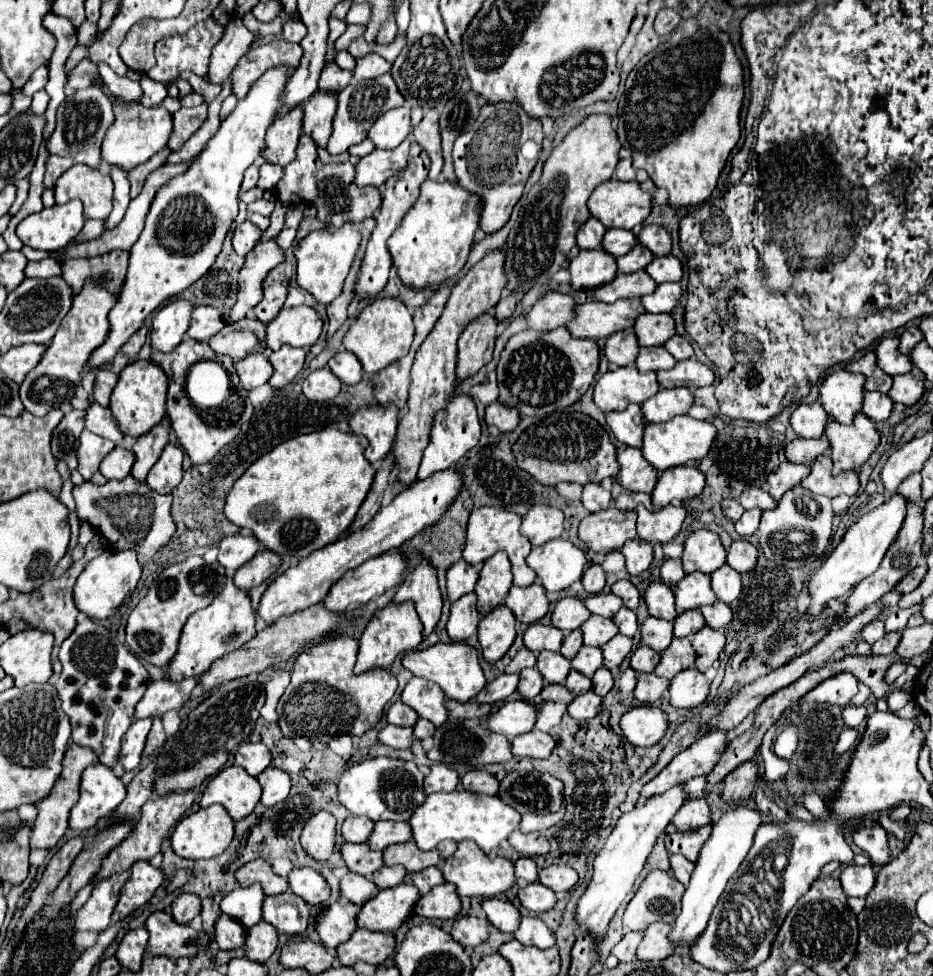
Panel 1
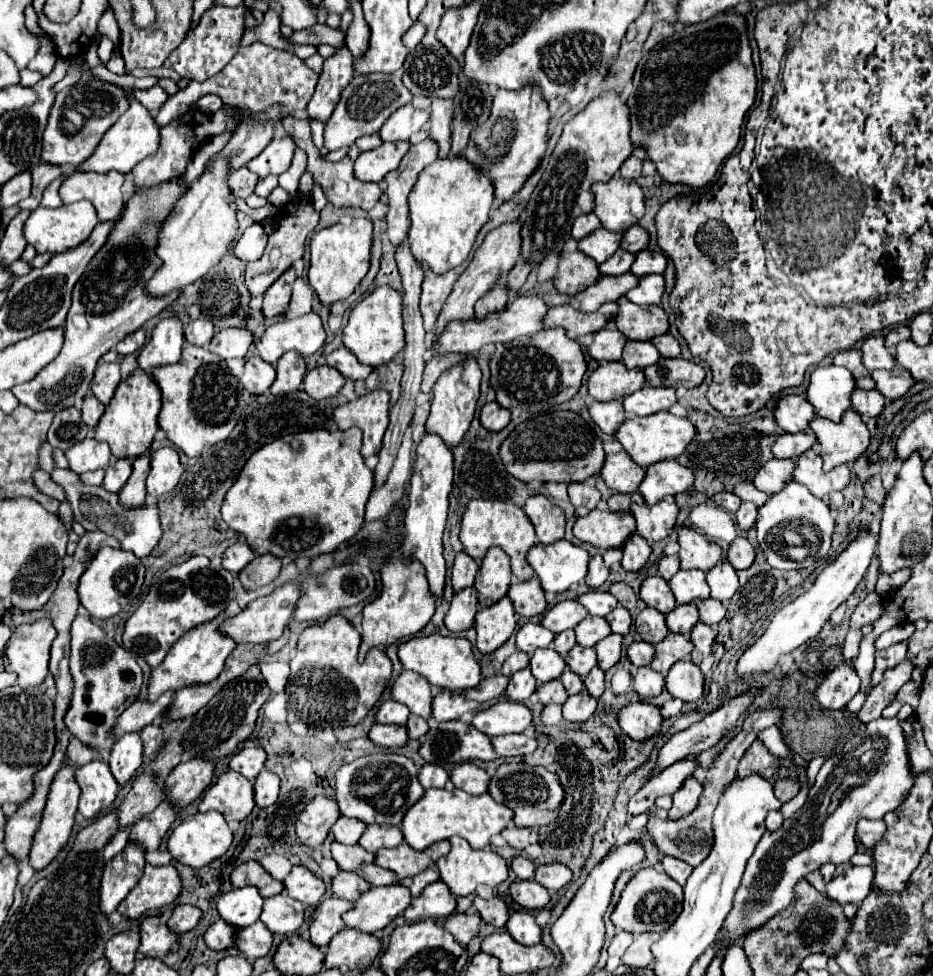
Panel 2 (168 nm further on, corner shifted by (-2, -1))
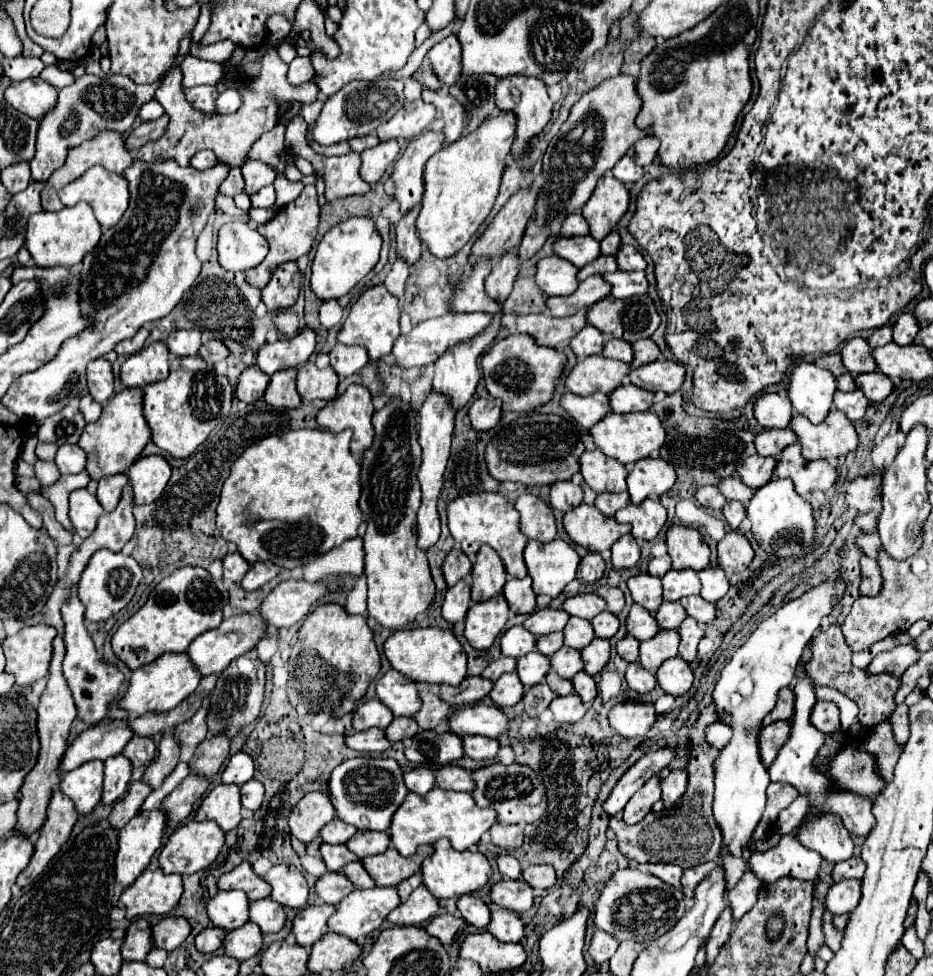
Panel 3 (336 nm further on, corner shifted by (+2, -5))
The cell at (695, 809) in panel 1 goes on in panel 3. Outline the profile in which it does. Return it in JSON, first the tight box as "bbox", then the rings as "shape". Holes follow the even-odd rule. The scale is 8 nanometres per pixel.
{"bbox":[661,769,687,807],"shape":[[[673,769],[665,779],[661,779],[661,799],[665,807],[671,807],[687,789],[685,769]]]}

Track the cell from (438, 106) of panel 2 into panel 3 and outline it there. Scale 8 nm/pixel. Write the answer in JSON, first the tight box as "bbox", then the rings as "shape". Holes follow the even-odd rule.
{"bbox":[423,91,469,145],"shape":[[[425,91],[423,99],[431,101],[439,109],[441,117],[445,119],[445,129],[443,129],[443,133],[445,133],[445,145],[457,141],[465,133],[465,127],[469,123],[465,107],[457,99],[453,99],[451,95],[435,95],[435,93]]]}

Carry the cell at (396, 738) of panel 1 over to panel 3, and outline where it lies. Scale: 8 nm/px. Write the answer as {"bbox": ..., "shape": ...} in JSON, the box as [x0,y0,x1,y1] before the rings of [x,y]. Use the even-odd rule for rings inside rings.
{"bbox":[345,727,391,753],"shape":[[[377,727],[353,733],[353,735],[345,737],[345,743],[349,749],[359,751],[359,753],[381,753],[391,747],[391,743],[385,739],[385,733]]]}

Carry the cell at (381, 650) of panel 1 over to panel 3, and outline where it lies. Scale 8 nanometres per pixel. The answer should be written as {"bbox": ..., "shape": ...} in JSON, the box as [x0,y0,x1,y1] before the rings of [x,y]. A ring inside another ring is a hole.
{"bbox":[359,397,435,627],"shape":[[[391,397],[383,409],[373,413],[375,437],[373,445],[365,449],[361,455],[361,499],[359,507],[365,515],[367,531],[363,535],[365,547],[365,577],[369,585],[367,593],[367,613],[383,627],[403,627],[419,613],[425,613],[435,595],[435,583],[429,573],[427,551],[417,547],[417,509],[421,503],[421,487],[417,481],[417,469],[421,467],[421,447],[417,433],[417,417],[419,413],[411,403],[401,401],[399,397]]]}

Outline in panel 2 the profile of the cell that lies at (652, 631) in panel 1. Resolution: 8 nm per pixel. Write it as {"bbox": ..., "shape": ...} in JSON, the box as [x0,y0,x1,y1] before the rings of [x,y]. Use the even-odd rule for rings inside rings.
{"bbox":[635,607,669,645],"shape":[[[651,607],[643,609],[635,619],[635,633],[639,639],[643,639],[651,645],[657,645],[659,641],[663,641],[669,635],[665,615]]]}

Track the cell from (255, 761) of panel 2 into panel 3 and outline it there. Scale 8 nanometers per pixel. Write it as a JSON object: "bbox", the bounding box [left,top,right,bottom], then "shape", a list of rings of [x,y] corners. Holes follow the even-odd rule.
{"bbox":[221,751,255,785],"shape":[[[239,751],[239,753],[235,753],[229,759],[229,763],[227,763],[221,779],[223,779],[223,783],[243,785],[243,783],[247,783],[253,777],[253,771],[255,771],[253,759],[245,751]]]}

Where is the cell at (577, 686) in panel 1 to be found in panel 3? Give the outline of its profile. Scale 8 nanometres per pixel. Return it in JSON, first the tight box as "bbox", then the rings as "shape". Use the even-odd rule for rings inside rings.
{"bbox":[545,671,573,695],"shape":[[[549,671],[549,673],[545,675],[545,681],[547,681],[547,685],[553,689],[555,695],[569,695],[569,693],[573,693],[573,683],[571,683],[569,679],[557,677],[557,673],[553,673],[553,671]]]}

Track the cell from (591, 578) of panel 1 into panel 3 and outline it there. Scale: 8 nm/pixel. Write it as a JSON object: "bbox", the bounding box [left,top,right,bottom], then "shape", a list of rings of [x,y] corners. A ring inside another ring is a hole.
{"bbox":[579,553,605,583],"shape":[[[587,553],[579,563],[579,581],[597,583],[605,573],[605,561],[599,553]]]}

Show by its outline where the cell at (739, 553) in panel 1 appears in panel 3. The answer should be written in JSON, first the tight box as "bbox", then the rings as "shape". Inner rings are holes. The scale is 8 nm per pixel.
{"bbox":[717,531,753,575],"shape":[[[729,531],[717,543],[717,561],[719,561],[719,567],[727,575],[745,571],[749,567],[749,563],[753,561],[753,549],[751,549],[747,537],[737,531]]]}

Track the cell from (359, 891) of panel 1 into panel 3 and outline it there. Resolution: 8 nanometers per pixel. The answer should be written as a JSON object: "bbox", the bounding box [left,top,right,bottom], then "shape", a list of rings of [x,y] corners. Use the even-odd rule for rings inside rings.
{"bbox":[315,871,355,905],"shape":[[[341,871],[335,873],[325,873],[317,879],[315,883],[315,893],[329,905],[337,905],[345,895],[349,895],[355,887],[351,885],[349,879],[343,877]]]}

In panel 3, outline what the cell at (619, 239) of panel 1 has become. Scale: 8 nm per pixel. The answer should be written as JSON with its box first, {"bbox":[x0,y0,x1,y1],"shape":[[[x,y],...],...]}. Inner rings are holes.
{"bbox":[553,237,599,267],"shape":[[[559,237],[553,243],[553,253],[571,261],[575,267],[583,267],[599,257],[599,241],[593,237]]]}

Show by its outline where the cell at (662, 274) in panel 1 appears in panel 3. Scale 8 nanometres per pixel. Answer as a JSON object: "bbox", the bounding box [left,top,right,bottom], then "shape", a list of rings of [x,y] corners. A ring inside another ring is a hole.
{"bbox":[615,245,647,271],"shape":[[[621,245],[621,249],[617,251],[615,257],[617,257],[617,267],[621,271],[643,271],[647,267],[639,249],[635,249],[631,245]]]}

